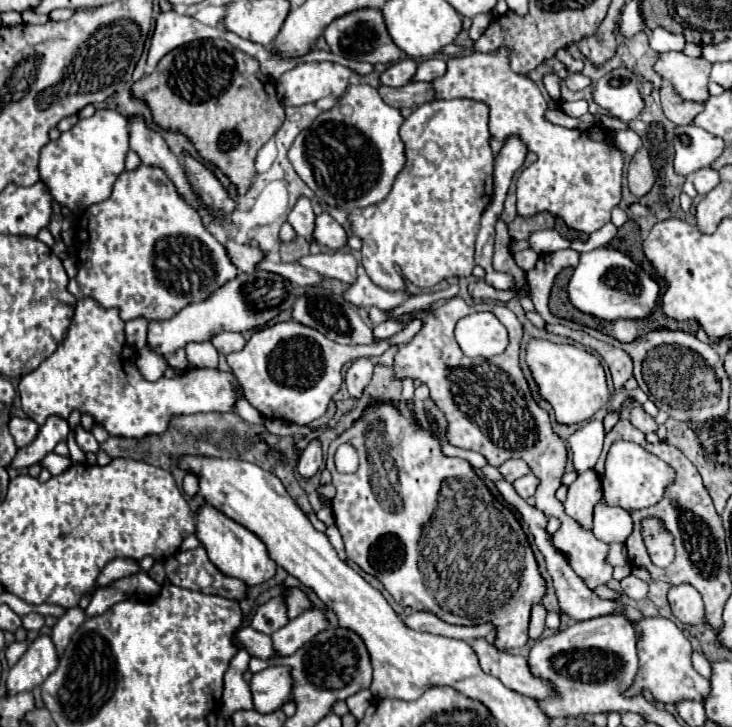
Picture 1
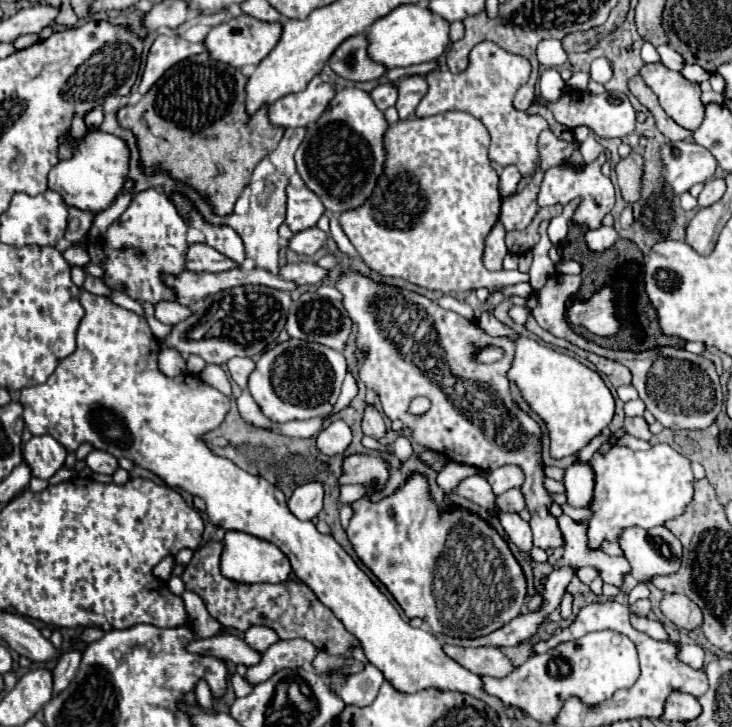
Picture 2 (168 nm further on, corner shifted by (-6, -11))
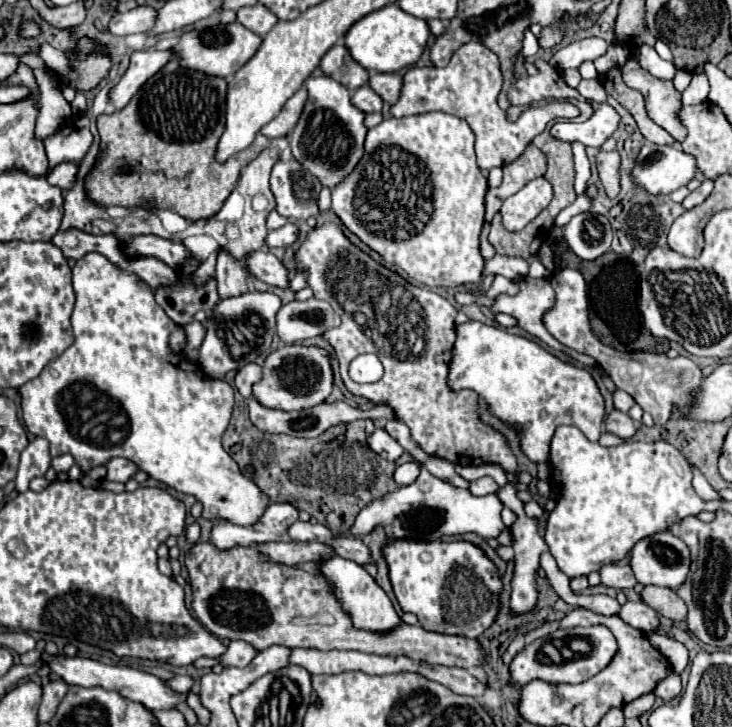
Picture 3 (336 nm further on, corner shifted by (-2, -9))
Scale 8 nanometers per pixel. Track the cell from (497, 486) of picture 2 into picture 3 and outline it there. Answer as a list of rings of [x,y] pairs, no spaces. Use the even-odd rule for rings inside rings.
[[[484,476],[484,478],[474,480],[474,482],[470,484],[470,492],[476,494],[476,496],[484,496],[484,494],[490,494],[490,492],[498,492],[498,488],[500,488],[500,486],[498,486],[496,480],[490,478],[490,476]]]

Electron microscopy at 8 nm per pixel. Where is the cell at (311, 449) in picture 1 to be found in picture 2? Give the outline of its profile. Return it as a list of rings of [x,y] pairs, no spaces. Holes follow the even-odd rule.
[[[308,482],[294,490],[294,494],[288,500],[288,508],[296,518],[312,520],[322,510],[322,496],[324,496],[322,484]]]

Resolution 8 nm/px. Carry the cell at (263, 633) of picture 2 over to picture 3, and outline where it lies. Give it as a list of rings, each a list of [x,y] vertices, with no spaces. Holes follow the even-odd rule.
[[[232,640],[228,644],[228,652],[220,658],[220,662],[222,662],[222,666],[238,666],[238,668],[244,668],[244,666],[248,666],[254,660],[256,654],[258,654],[258,650],[250,642]]]

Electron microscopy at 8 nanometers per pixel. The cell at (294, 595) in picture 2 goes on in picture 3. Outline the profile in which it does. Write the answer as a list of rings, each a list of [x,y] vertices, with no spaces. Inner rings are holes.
[[[196,542],[188,550],[184,564],[188,570],[188,582],[192,588],[192,608],[198,620],[204,624],[204,628],[218,638],[246,640],[258,650],[264,650],[272,644],[280,644],[288,648],[302,646],[302,648],[316,648],[316,650],[358,650],[358,652],[370,652],[370,654],[380,654],[380,656],[406,654],[414,660],[422,660],[428,664],[458,666],[466,670],[470,670],[472,666],[484,666],[486,662],[484,648],[474,638],[428,632],[422,626],[408,626],[404,622],[390,634],[374,634],[366,630],[356,630],[348,614],[344,614],[342,608],[338,606],[338,600],[328,592],[328,584],[322,576],[308,574],[294,566],[290,568],[282,564],[272,564],[266,558],[262,558],[256,550],[246,548],[246,546],[234,546],[228,550],[220,550],[212,542]]]

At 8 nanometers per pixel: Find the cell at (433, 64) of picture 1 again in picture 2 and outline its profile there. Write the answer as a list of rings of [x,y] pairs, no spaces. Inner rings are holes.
[[[408,76],[408,78],[400,78],[398,82],[394,82],[394,86],[398,88],[396,110],[398,110],[400,118],[404,120],[404,118],[414,116],[418,102],[422,100],[422,96],[428,90],[426,80],[422,76]]]

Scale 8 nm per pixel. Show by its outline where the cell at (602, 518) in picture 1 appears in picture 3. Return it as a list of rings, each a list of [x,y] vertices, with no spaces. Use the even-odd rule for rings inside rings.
[[[670,530],[656,532],[634,544],[634,548],[630,550],[630,566],[640,584],[666,586],[676,590],[686,580],[686,574],[690,568],[690,552],[688,552],[688,546],[680,538],[676,538]]]

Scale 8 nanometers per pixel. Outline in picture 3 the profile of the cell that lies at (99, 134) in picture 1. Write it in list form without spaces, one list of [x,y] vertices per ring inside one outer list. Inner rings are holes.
[[[62,162],[62,164],[54,166],[54,168],[50,168],[50,172],[46,174],[46,180],[52,186],[58,186],[60,190],[70,190],[74,186],[74,182],[76,182],[78,168],[80,168],[78,162]]]

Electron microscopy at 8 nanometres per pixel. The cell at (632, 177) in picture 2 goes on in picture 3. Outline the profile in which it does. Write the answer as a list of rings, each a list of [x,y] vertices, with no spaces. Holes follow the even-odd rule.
[[[600,150],[596,156],[596,164],[608,198],[616,198],[620,194],[620,154]]]

